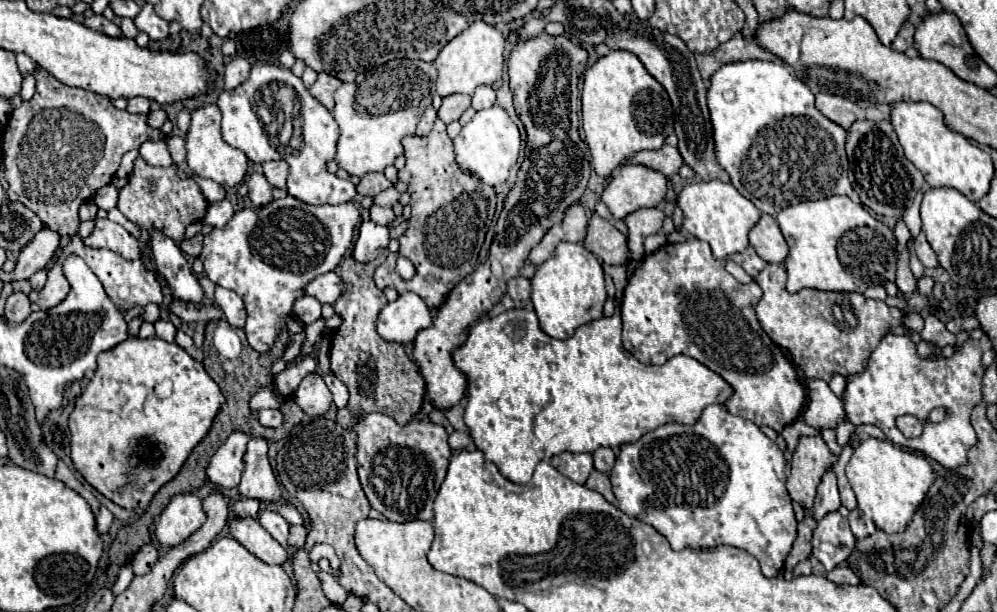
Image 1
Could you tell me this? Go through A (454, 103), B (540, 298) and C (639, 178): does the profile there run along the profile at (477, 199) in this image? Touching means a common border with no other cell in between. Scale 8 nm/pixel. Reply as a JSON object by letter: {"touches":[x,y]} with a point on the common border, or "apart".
{"A":{"touches":[441,120]},"B":"apart","C":"apart"}

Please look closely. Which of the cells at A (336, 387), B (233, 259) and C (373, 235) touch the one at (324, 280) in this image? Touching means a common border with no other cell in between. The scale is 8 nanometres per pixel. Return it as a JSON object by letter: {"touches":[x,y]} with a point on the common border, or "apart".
{"A":"apart","B":{"touches":[314,278]},"C":"apart"}

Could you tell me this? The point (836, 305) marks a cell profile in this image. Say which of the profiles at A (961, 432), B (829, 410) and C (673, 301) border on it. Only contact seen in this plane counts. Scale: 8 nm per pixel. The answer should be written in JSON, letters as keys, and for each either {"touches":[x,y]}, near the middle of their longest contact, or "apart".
{"A":{"touches":[869,356]},"B":{"touches":[816,378]},"C":{"touches":[769,336]}}

